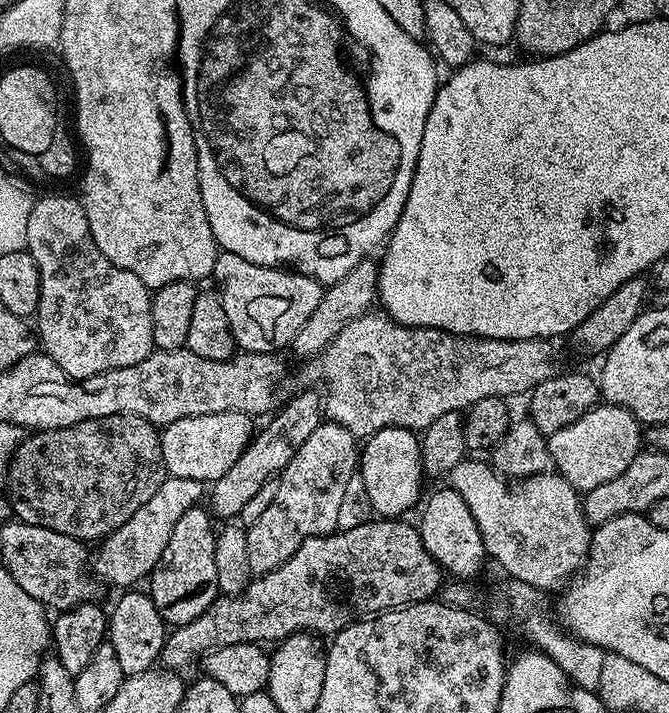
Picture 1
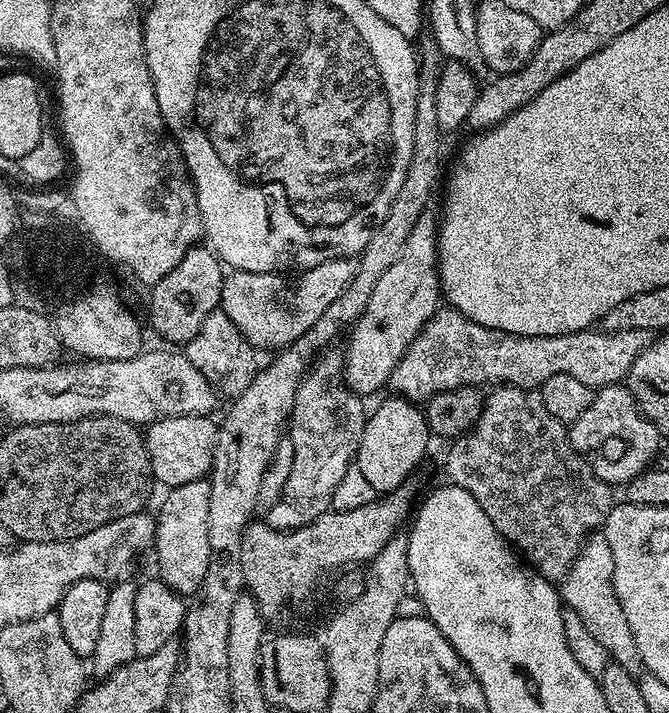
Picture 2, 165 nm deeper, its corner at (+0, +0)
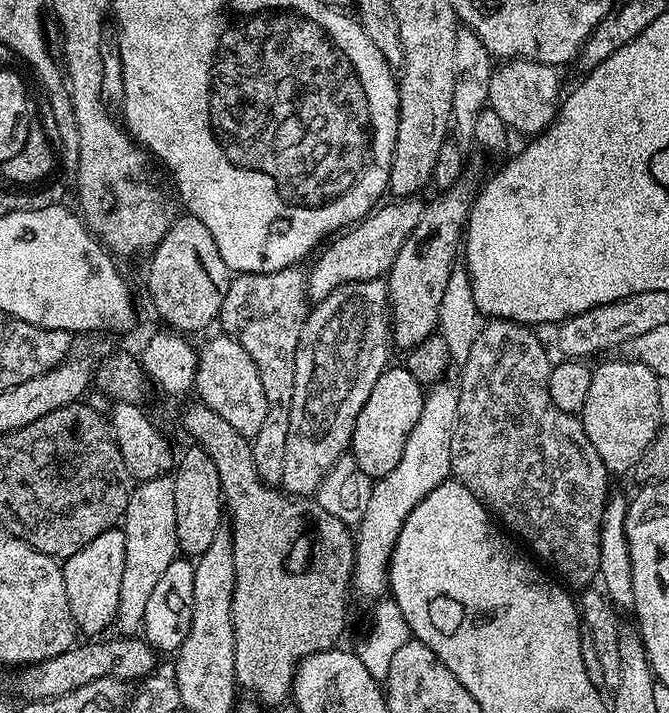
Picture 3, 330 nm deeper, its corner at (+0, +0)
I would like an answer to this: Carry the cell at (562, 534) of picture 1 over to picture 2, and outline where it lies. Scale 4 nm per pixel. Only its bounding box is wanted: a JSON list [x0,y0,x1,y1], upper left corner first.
[558,534,641,674]

